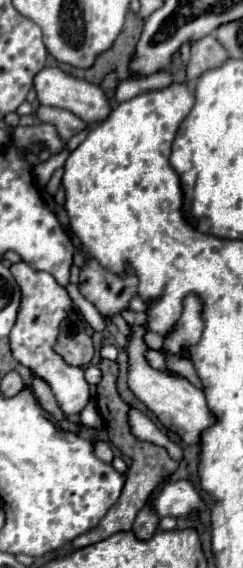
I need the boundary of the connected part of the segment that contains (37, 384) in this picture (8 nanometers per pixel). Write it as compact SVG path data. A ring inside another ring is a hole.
M34 376L34 378L32 378L32 390L34 390L34 394L36 394L36 398L38 398L40 406L42 406L46 412L50 412L52 416L56 416L56 418L58 418L60 428L70 430L70 432L76 432L76 426L74 426L72 422L66 422L64 414L60 412L60 408L58 408L58 404L56 404L56 400L54 400L54 394L52 394L52 390L50 390L50 386L48 386L48 382L46 382L46 380L42 380L42 378Z

